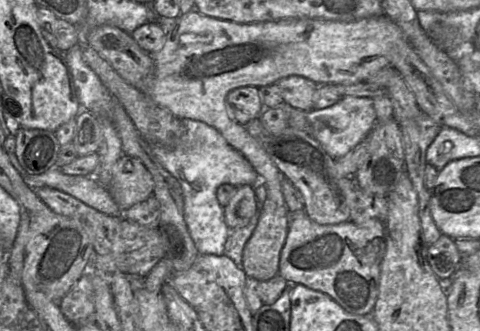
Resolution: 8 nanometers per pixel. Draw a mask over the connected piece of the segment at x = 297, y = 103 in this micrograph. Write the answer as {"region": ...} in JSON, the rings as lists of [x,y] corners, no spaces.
{"region":[[[292,75],[278,80],[275,84],[279,87],[284,102],[290,108],[305,112],[313,110],[313,95],[318,88],[314,81]]]}

